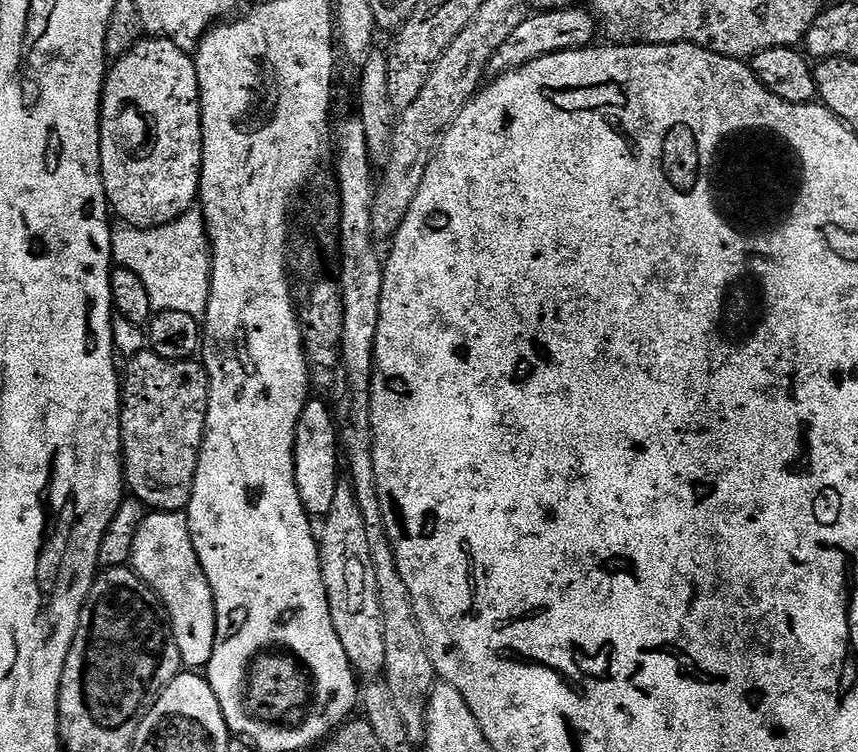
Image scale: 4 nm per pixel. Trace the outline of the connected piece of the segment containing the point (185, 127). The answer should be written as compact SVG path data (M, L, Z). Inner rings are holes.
M144 38L132 49L130 58L120 58L111 65L104 82L104 95L100 102L100 173L106 190L108 207L113 213L121 216L123 223L138 228L157 228L164 223L160 216L166 204L178 206L194 206L202 191L202 169L204 164L204 136L206 140L205 125L200 122L200 101L202 90L198 86L196 77L196 62L191 55L182 54L177 44L169 43L163 38Z

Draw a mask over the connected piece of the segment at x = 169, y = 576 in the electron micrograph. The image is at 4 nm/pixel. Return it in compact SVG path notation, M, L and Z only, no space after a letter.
M149 511L142 526L138 526L130 564L136 567L135 575L160 595L161 602L168 608L176 644L182 650L187 649L190 641L184 637L184 630L190 626L190 622L202 622L202 610L206 614L216 614L216 599L212 596L206 574L198 562L198 554L188 532L187 515L184 512Z

